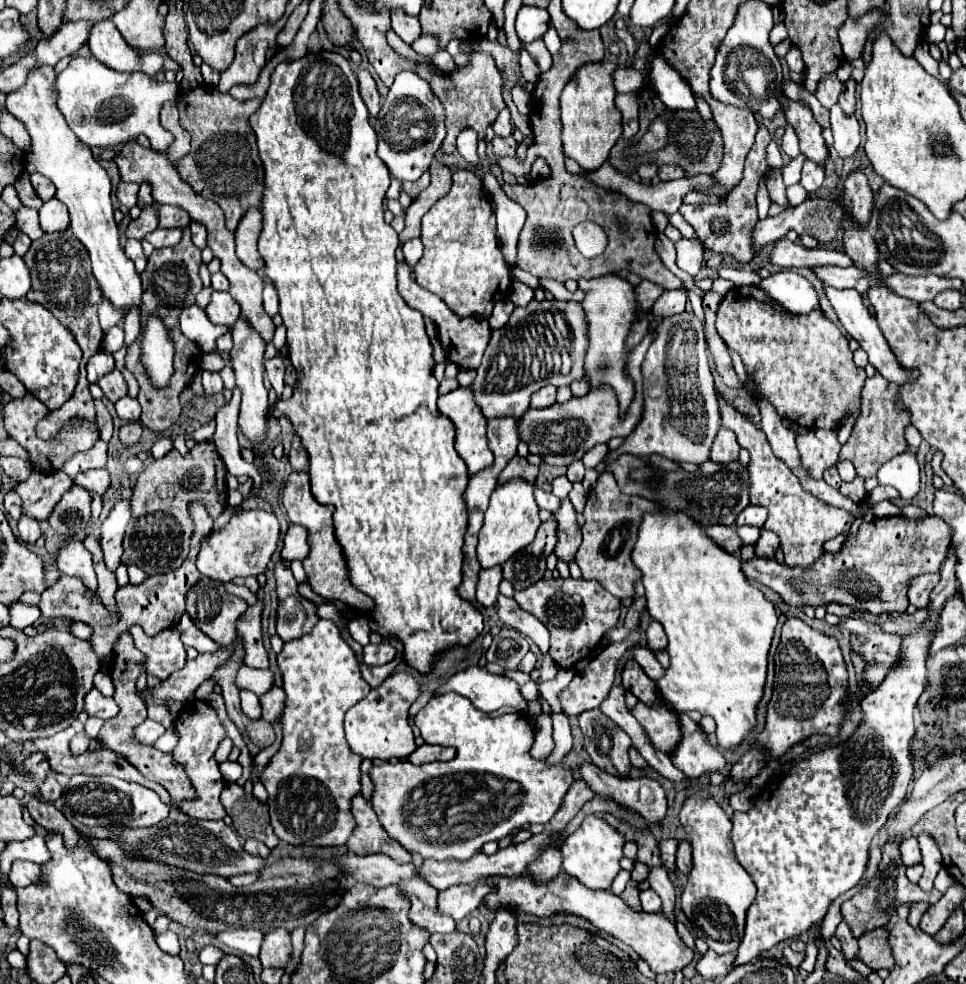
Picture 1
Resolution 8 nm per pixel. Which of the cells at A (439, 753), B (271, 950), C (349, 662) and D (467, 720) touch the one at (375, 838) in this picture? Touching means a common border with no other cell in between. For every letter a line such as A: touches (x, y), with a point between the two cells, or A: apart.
A: apart
B: apart
C: touches (353, 816)
D: touches (388, 833)

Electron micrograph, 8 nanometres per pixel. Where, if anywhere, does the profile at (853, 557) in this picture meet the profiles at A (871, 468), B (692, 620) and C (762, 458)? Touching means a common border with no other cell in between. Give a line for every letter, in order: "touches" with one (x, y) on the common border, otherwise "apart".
A: apart
B: touches (745, 575)
C: touches (803, 565)

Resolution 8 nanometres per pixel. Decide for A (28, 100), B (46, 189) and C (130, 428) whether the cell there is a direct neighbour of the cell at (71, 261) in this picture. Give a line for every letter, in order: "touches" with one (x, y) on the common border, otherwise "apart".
A: touches (89, 260)
B: apart
C: apart

